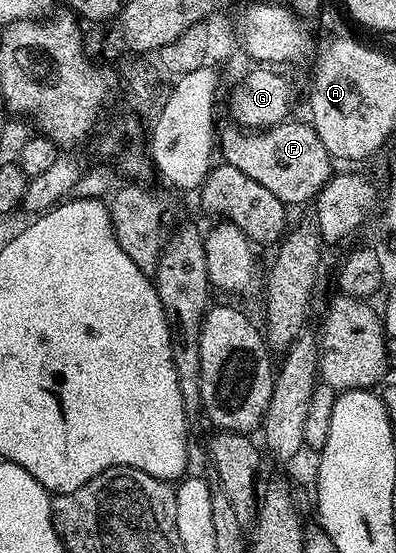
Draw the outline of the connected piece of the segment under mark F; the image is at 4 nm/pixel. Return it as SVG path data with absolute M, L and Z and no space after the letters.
M288 118L281 124L275 124L271 128L262 130L248 130L242 126L234 127L227 128L224 132L222 129L218 133L217 148L220 153L223 151L222 159L229 166L237 166L237 170L241 170L241 174L249 174L249 178L253 178L253 182L261 182L261 186L265 186L265 190L277 194L277 198L282 204L294 206L294 204L303 204L306 200L314 201L318 197L319 191L331 181L332 158L325 150L325 146L321 146L321 138L317 138L310 123L298 124L294 118Z

